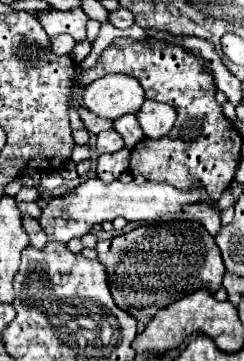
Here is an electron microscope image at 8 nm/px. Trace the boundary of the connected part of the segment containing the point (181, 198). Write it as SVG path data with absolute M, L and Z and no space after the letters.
M90 178L84 180L80 186L70 190L64 196L52 198L46 208L42 210L38 224L46 232L48 240L60 240L60 242L70 242L72 238L82 238L84 234L90 232L94 224L102 224L106 220L114 218L126 218L126 220L144 220L144 222L154 222L160 220L166 214L178 214L182 212L184 204L192 202L210 202L206 192L202 188L192 188L188 192L180 192L178 188L172 188L170 184L160 184L160 182L144 182L144 184L122 184L120 180L114 180L112 184L104 184L102 180Z

